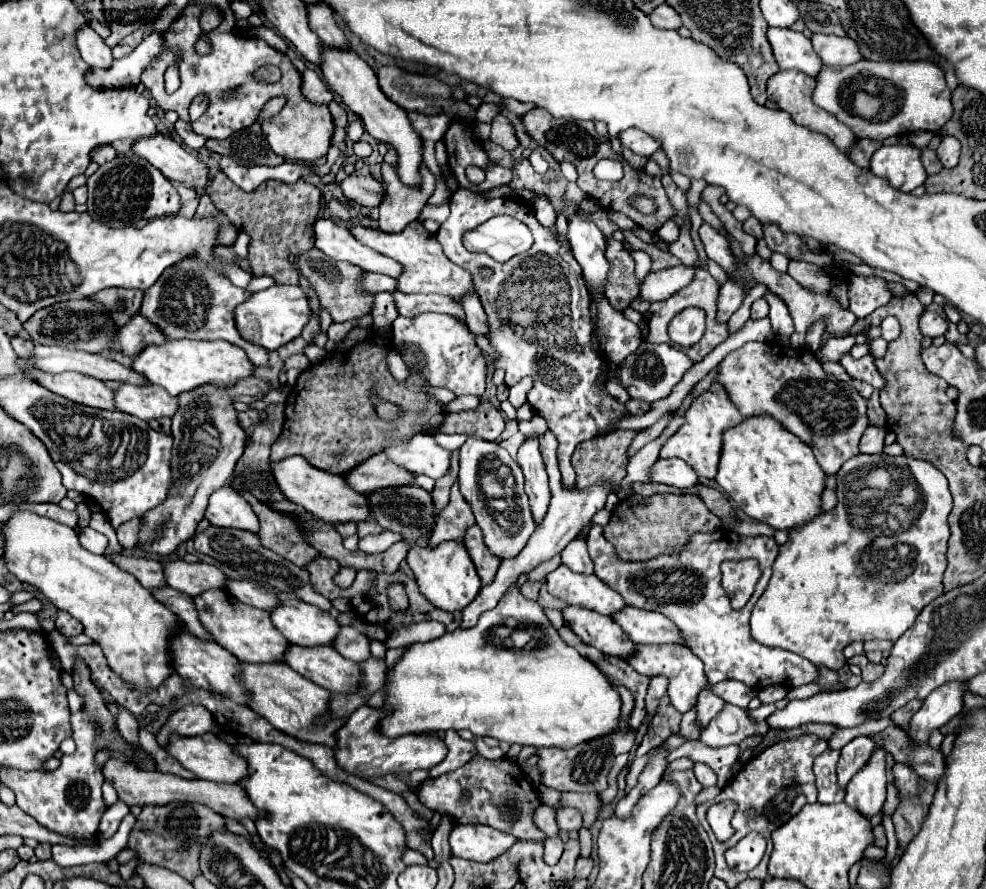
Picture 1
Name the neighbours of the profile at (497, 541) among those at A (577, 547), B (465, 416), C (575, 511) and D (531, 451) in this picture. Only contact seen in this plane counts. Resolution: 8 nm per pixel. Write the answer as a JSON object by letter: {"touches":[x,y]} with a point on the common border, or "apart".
{"A":"apart","B":{"touches":[480,438]},"C":{"touches":[523,547]},"D":{"touches":[525,491]}}

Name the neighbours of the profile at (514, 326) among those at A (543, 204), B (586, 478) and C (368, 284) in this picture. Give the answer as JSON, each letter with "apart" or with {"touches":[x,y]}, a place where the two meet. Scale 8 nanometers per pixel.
{"A":{"touches":[542,223]},"B":{"touches":[572,454]},"C":"apart"}

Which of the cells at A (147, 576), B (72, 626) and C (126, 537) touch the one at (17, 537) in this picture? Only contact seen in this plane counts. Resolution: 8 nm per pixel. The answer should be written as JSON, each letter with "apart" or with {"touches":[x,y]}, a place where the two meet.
{"A":{"touches":[128,573]},"B":{"touches":[73,617]},"C":"apart"}

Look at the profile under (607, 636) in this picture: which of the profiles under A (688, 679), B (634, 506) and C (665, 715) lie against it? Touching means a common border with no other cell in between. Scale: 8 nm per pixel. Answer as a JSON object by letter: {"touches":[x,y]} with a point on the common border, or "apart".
{"A":{"touches":[633,651]},"B":"apart","C":"apart"}

